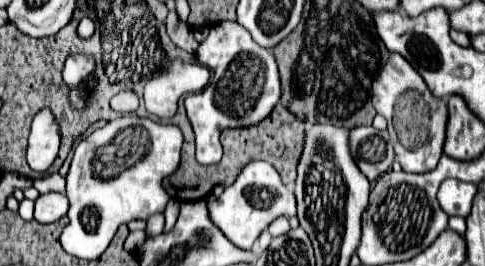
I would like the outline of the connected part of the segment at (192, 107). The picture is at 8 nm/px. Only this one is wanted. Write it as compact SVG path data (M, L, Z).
M237 22L213 24L207 42L197 48L195 56L209 68L211 80L207 88L185 98L185 108L195 130L197 162L209 166L221 160L219 136L223 130L255 126L273 112L281 100L281 78L273 52L261 48Z

